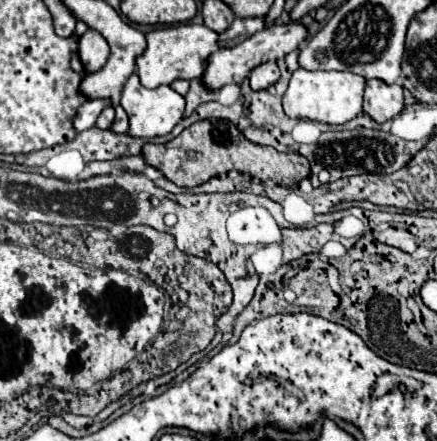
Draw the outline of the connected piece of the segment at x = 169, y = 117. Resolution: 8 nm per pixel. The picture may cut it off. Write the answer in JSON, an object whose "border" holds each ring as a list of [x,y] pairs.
{"border":[[[133,73],[123,89],[121,107],[129,117],[129,135],[131,137],[159,137],[171,133],[171,129],[181,121],[185,111],[185,99],[173,91],[169,85],[161,85],[157,89],[147,89],[139,83],[139,77]]]}

